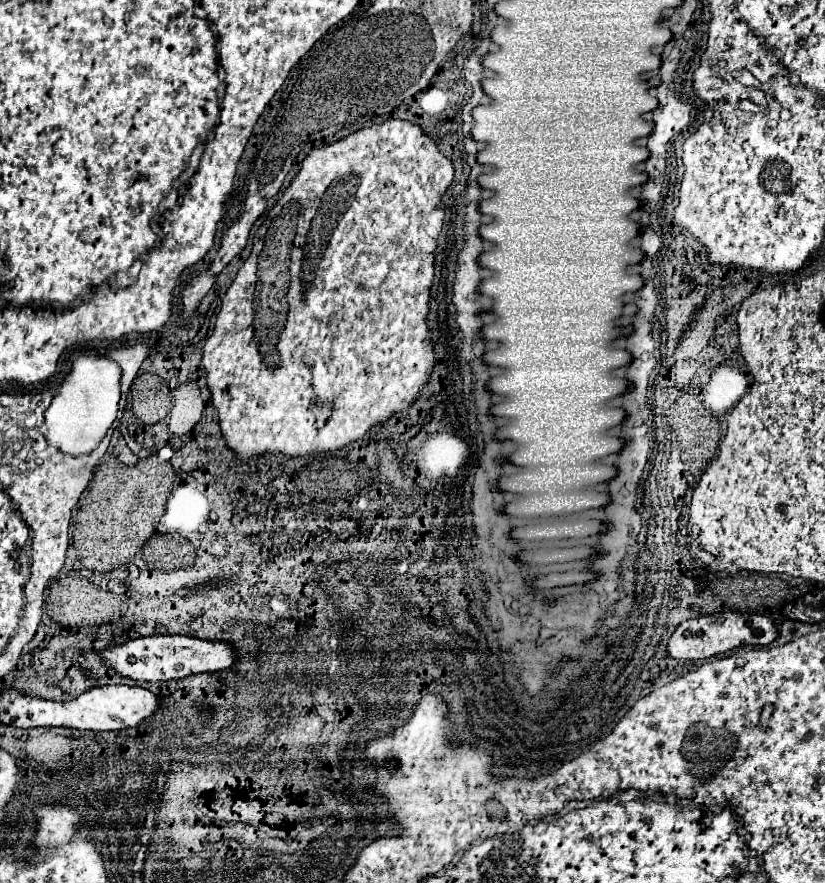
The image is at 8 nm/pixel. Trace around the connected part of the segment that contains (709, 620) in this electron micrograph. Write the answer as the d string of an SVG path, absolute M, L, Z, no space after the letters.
M721 612L711 616L701 616L679 624L675 634L669 640L667 652L677 660L699 660L723 654L727 650L739 648L743 644L751 646L769 646L777 638L777 626L771 618L763 614L739 614L739 612Z

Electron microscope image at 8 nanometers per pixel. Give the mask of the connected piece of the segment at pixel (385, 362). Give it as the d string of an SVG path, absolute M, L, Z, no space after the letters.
M395 118L371 128L363 128L331 146L313 148L311 154L303 160L301 172L283 192L281 200L273 206L267 220L259 226L253 240L253 250L239 270L237 278L229 286L215 322L215 330L203 348L207 384L213 396L213 406L221 418L219 424L223 438L241 460L269 452L281 452L285 456L305 456L317 450L343 448L357 438L363 438L373 424L387 422L391 414L403 412L415 402L415 394L419 396L419 388L423 388L423 384L429 380L429 374L435 366L425 316L429 312L429 290L435 272L435 246L443 226L441 196L451 182L453 166L439 152L435 142L419 126Z

